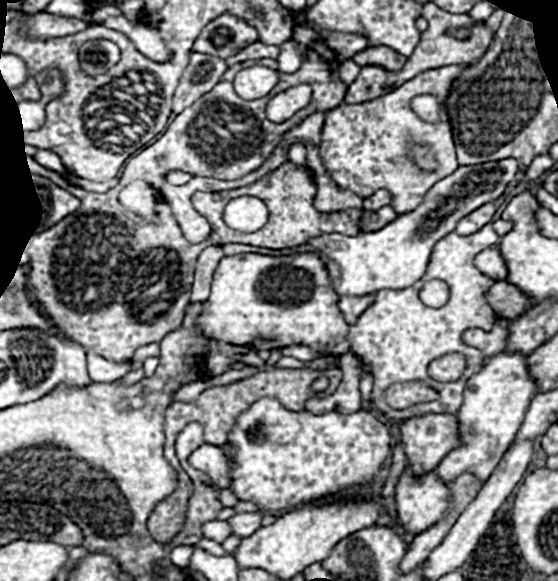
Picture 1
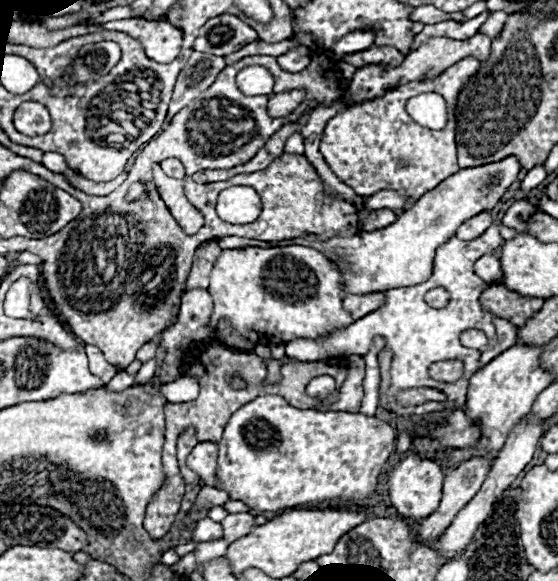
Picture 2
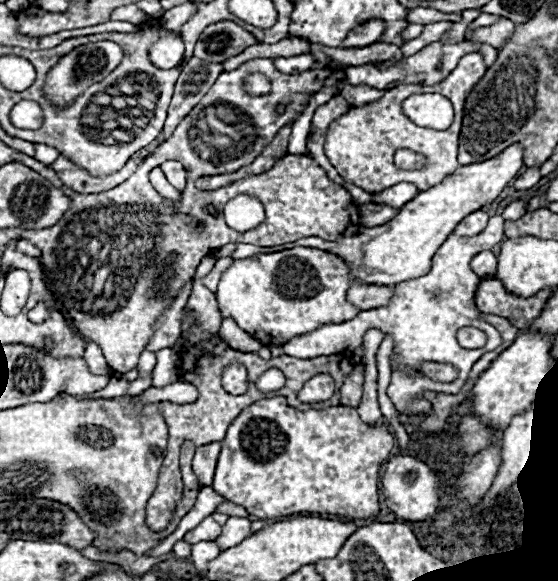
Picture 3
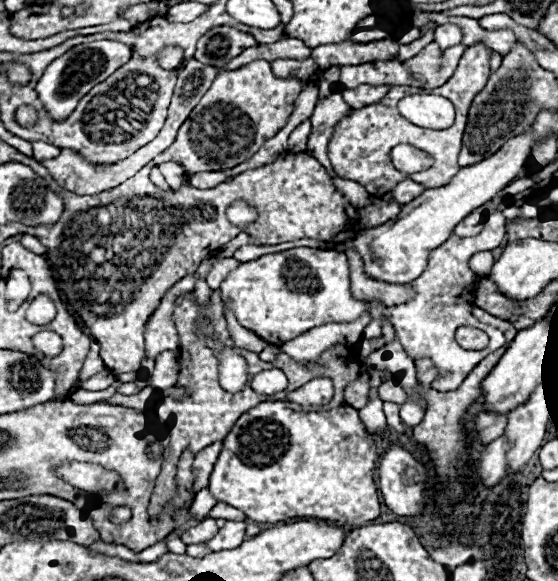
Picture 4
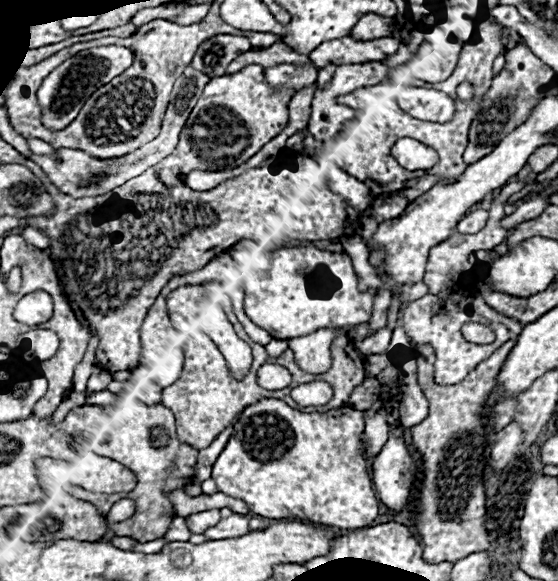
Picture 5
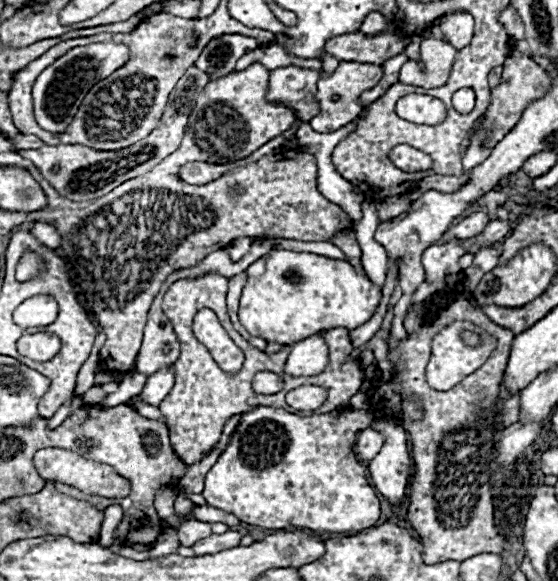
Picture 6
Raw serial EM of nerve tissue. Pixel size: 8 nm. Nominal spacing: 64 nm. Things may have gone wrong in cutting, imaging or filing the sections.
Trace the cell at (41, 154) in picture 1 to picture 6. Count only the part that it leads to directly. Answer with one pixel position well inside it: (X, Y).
(23, 142)

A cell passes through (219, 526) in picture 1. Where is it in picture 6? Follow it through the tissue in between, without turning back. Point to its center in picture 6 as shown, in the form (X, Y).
(191, 530)

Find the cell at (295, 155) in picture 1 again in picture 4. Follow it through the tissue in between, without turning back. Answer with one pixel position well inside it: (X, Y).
(301, 135)

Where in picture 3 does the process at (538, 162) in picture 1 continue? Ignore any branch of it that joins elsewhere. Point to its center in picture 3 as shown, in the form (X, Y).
(532, 177)

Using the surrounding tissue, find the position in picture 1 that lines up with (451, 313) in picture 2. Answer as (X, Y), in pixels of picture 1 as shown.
(449, 310)

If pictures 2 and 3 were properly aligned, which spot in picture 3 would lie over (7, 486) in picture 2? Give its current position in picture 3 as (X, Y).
(8, 482)

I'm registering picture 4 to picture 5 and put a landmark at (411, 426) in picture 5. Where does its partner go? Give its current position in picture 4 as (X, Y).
(410, 427)

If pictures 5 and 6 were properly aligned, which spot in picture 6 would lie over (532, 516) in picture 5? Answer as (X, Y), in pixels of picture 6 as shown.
(534, 523)

